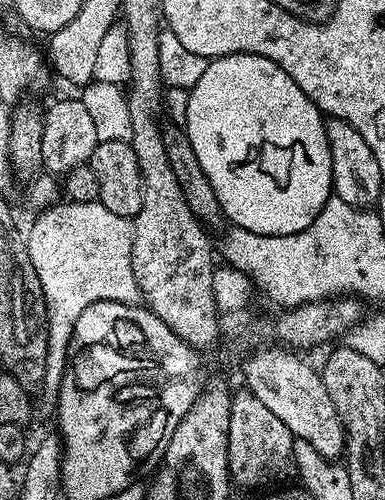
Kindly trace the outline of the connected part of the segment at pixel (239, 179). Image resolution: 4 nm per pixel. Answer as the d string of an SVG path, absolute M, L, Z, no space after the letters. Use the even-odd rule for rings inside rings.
M239 52L233 56L217 56L208 63L202 78L198 78L198 82L188 92L188 109L182 127L187 132L191 145L194 146L194 154L198 154L198 166L202 166L206 178L214 190L221 213L225 217L229 216L232 219L231 223L242 230L250 230L254 234L263 236L289 236L310 226L310 222L314 222L314 218L318 218L322 206L326 206L328 197L334 192L330 146L324 129L325 123L325 117L316 107L316 103L300 89L298 82L294 82L294 78L290 78L290 74L286 74L286 70L282 70L274 62L270 62L270 58L262 58L249 52Z

